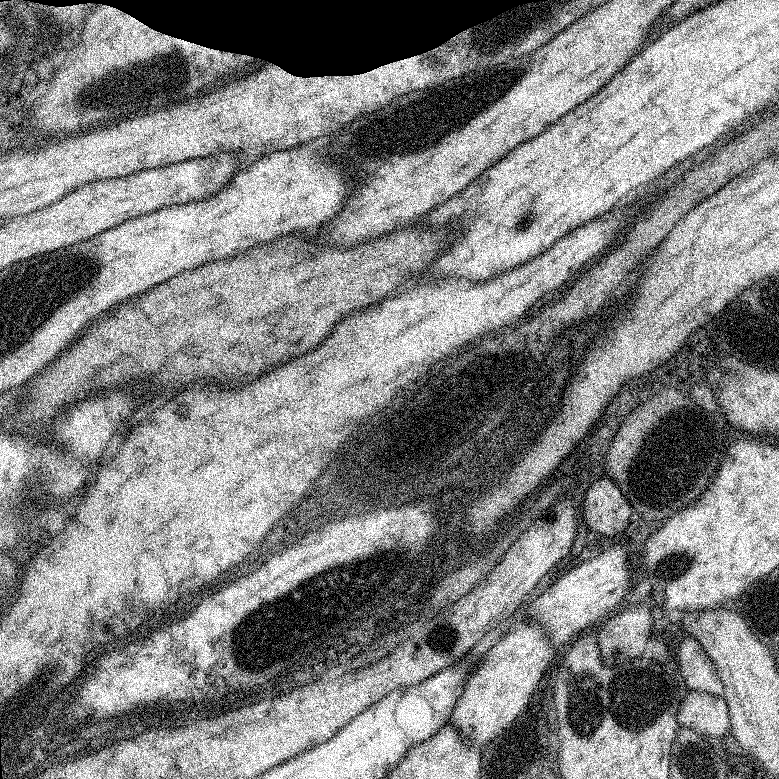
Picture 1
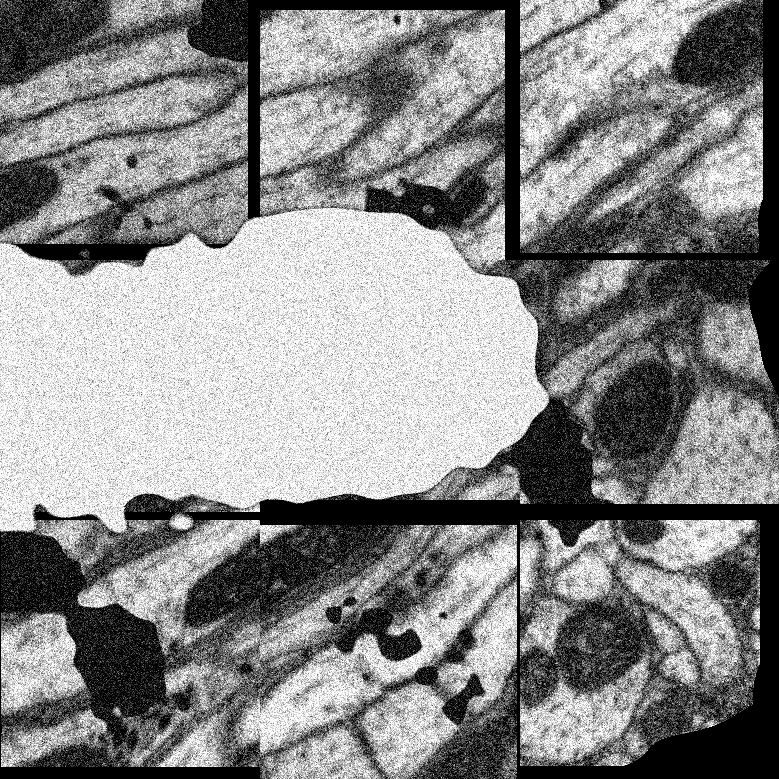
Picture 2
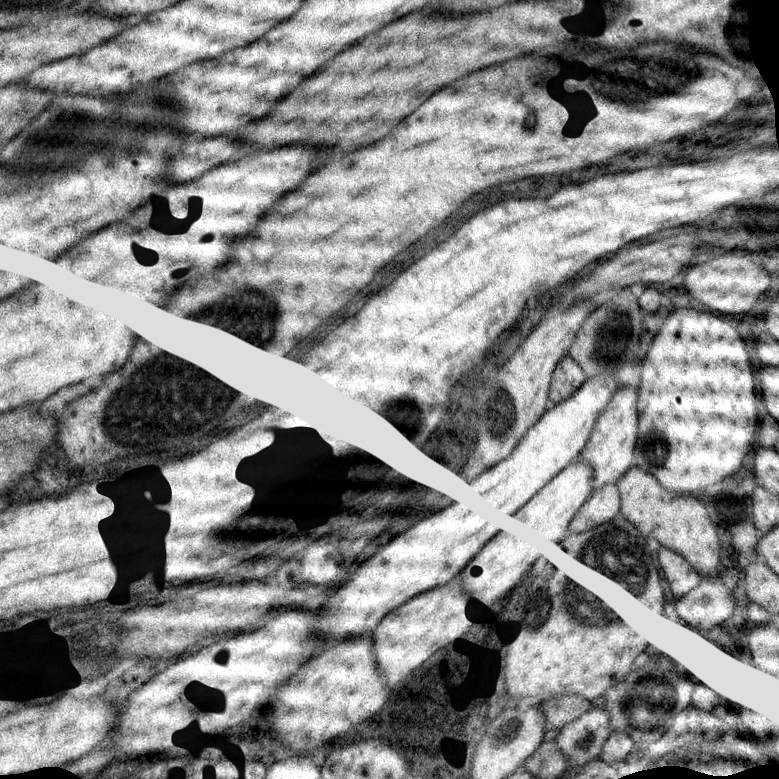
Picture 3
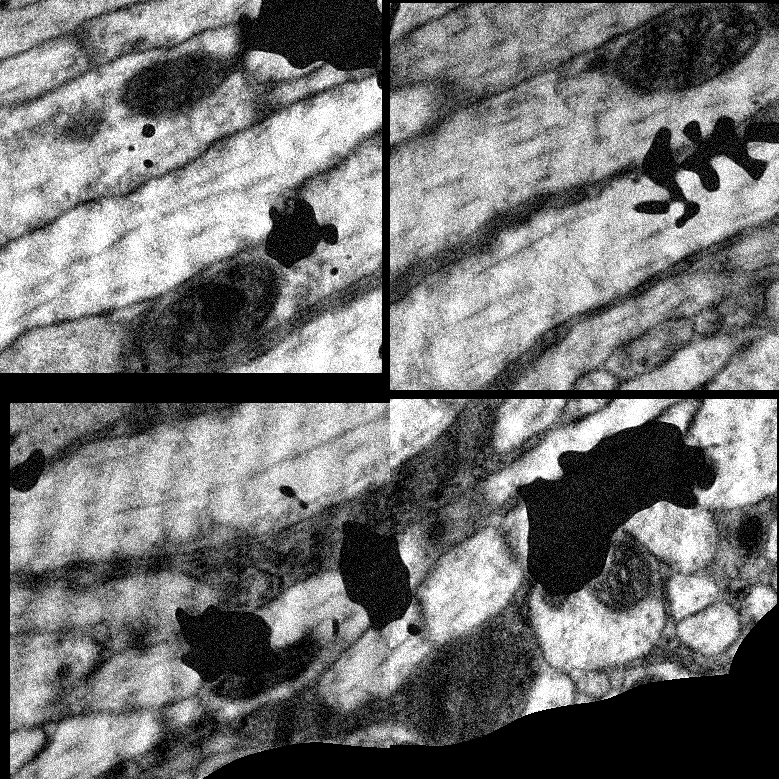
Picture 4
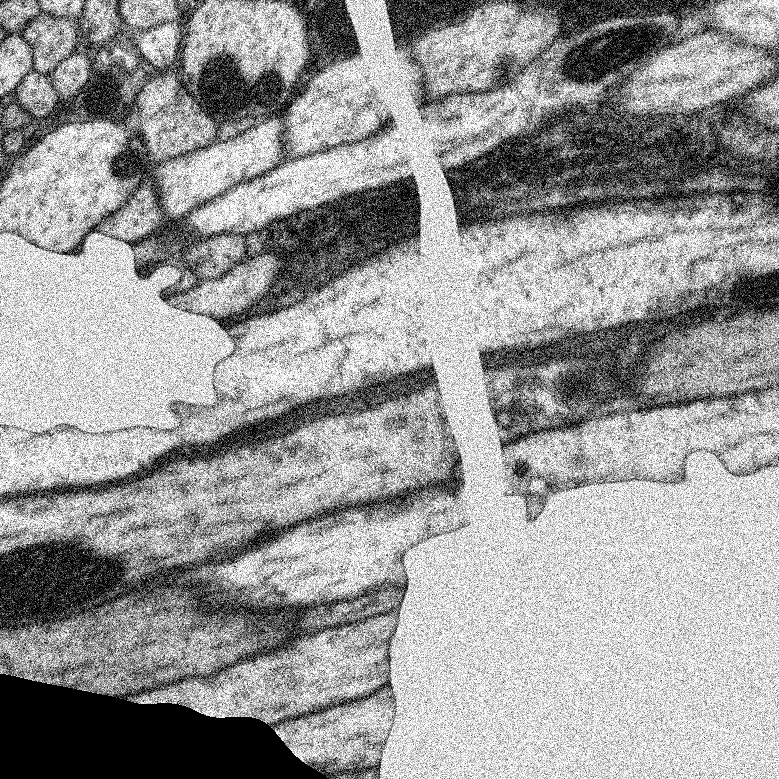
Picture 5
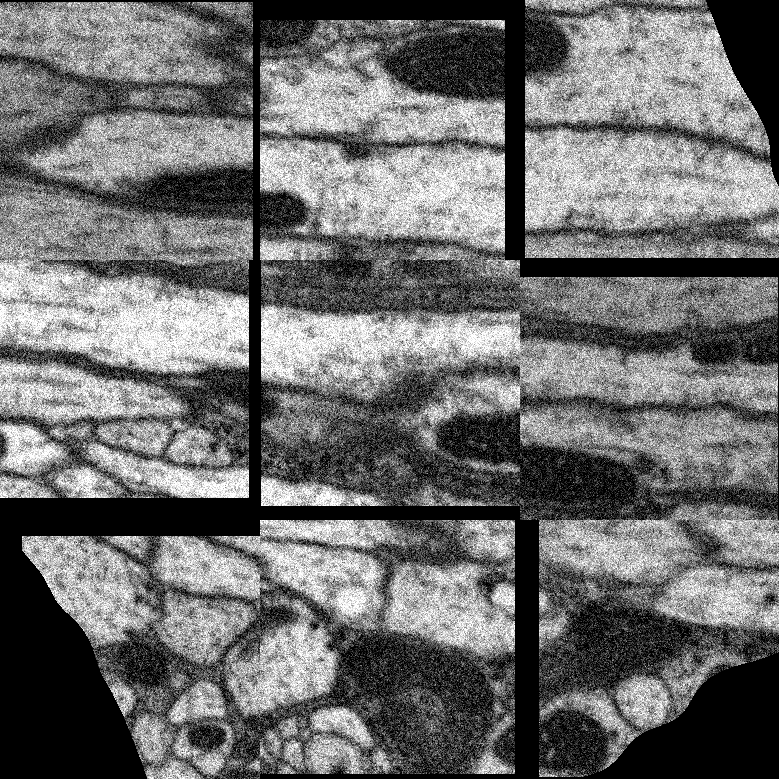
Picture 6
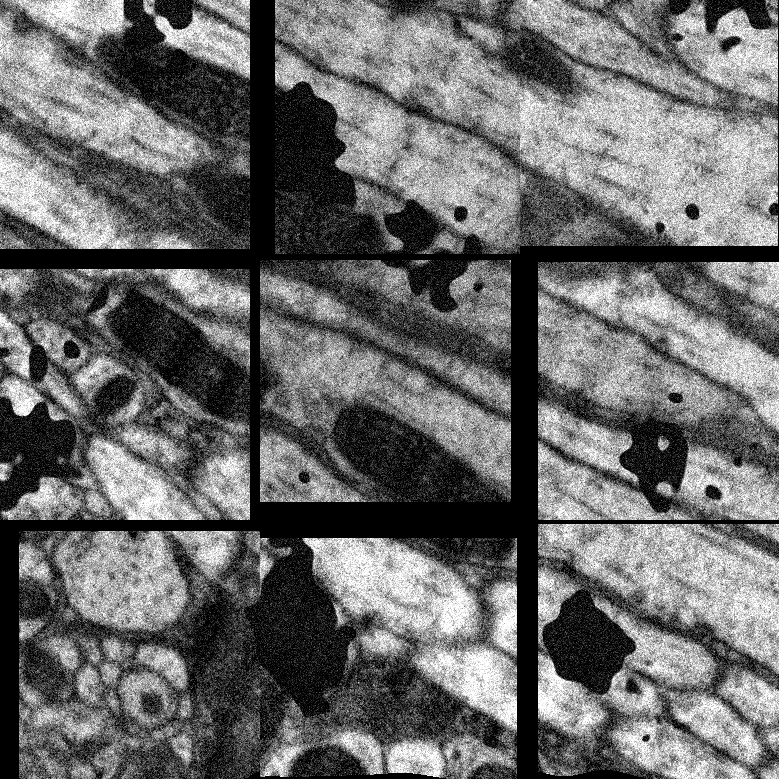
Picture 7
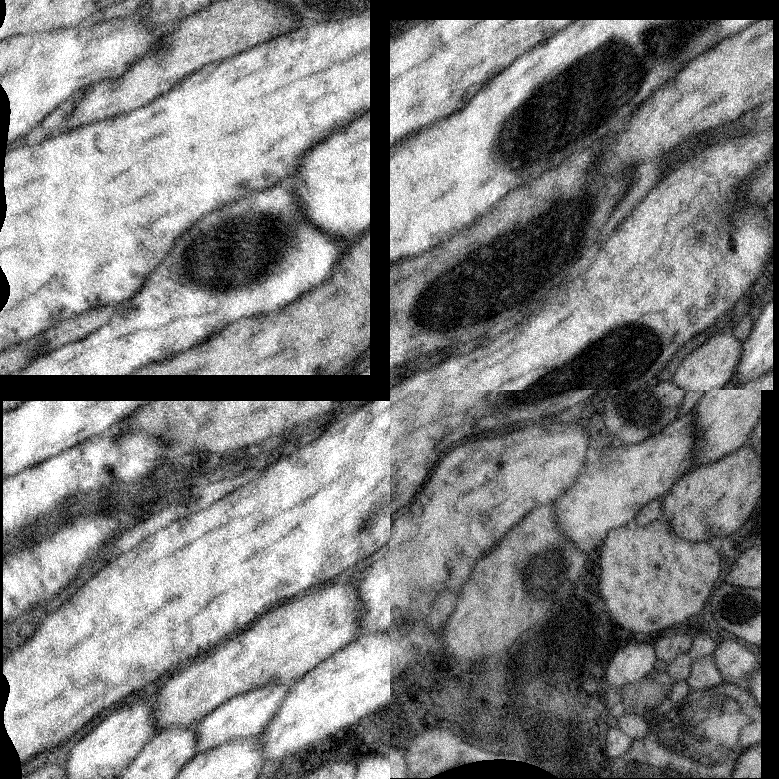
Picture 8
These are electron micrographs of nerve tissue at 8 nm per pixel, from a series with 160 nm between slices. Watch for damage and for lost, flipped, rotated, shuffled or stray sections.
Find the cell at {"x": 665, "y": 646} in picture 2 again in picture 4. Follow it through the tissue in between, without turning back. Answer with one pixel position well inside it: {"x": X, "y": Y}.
{"x": 687, "y": 594}

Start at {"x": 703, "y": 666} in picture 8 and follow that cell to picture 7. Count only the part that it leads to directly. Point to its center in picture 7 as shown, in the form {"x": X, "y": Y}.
{"x": 89, "y": 688}

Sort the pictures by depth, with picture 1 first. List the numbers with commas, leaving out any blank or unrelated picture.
1, 2, 3, 4, 5, 6, 7, 8

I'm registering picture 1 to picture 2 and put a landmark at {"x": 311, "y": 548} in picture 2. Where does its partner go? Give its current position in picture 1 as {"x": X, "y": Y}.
{"x": 361, "y": 589}

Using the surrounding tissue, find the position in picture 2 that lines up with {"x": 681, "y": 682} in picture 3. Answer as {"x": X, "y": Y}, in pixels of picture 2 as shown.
{"x": 689, "y": 704}

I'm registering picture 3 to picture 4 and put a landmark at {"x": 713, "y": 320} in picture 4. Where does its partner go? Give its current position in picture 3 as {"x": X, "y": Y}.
{"x": 658, "y": 299}

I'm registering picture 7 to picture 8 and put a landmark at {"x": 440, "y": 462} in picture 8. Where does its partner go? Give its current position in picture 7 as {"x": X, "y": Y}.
{"x": 311, "y": 436}

